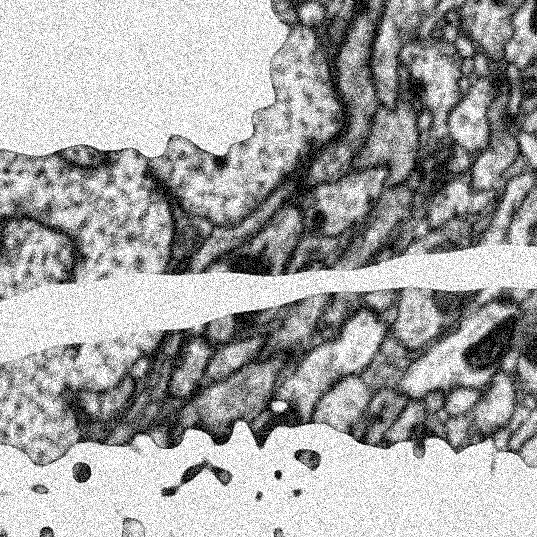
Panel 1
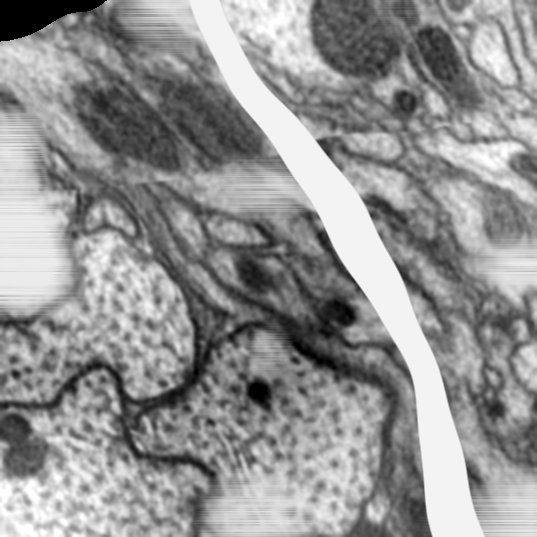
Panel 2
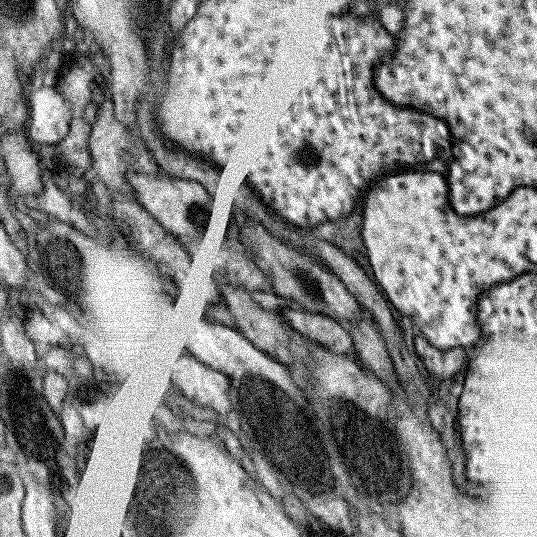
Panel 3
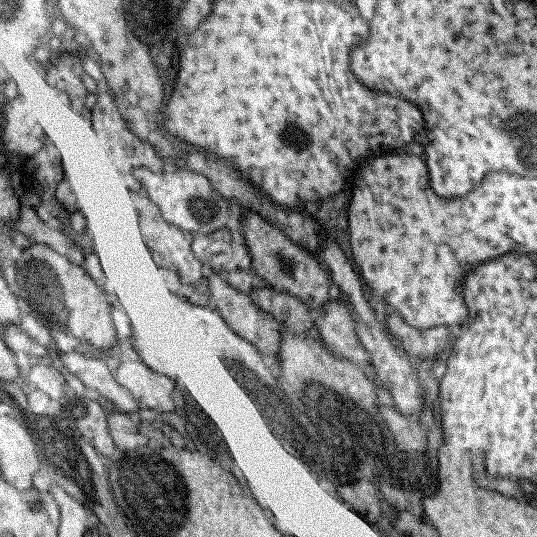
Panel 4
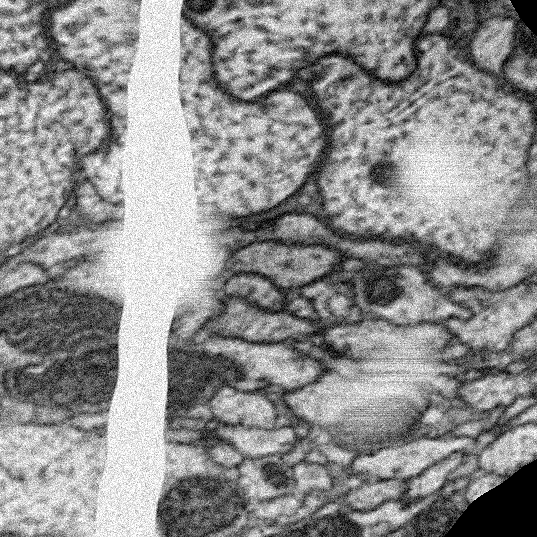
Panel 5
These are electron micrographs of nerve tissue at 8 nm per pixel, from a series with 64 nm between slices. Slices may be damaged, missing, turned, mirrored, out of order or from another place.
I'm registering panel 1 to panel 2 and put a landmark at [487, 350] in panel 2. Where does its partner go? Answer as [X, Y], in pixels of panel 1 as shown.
[425, 145]

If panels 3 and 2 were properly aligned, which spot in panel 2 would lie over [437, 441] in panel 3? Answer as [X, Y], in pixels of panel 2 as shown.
[51, 140]

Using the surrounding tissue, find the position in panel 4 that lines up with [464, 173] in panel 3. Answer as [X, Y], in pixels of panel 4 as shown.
[440, 157]

